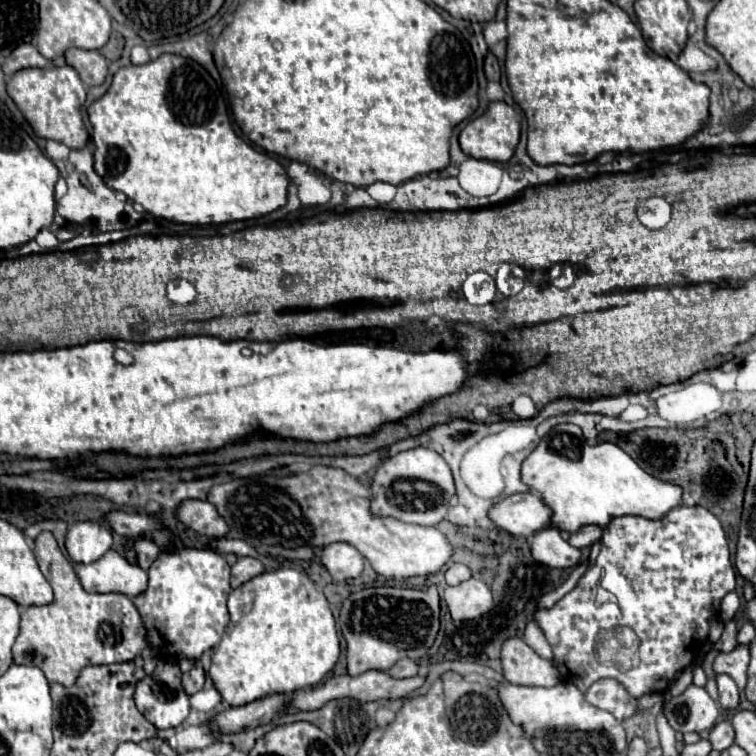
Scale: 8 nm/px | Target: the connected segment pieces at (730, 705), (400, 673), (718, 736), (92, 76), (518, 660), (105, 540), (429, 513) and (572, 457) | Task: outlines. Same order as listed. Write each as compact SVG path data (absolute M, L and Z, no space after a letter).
M717 675L719 685L719 707L721 709L737 709L739 705L739 689L735 681L727 675Z
M403 657L403 659L399 659L391 669L389 669L389 673L393 675L393 677L413 677L413 675L417 675L419 673L419 665L413 661L413 659L409 659L409 657Z
M721 721L717 723L711 731L709 731L709 741L713 743L715 751L725 751L727 747L733 745L735 741L735 731L731 727L729 721Z
M71 47L65 51L65 61L71 65L87 87L103 85L107 77L107 61L99 51L85 51Z
M511 637L501 647L503 677L513 685L553 687L561 681L557 667L539 657L523 639Z
M77 521L67 531L67 553L77 563L91 563L103 557L113 545L111 531L97 521Z
M415 447L387 457L379 465L371 483L371 513L377 517L395 517L403 523L435 527L445 519L453 495L455 483L445 459L427 447Z
M571 423L553 427L541 439L539 447L525 459L521 477L523 483L539 491L547 505L551 505L553 525L569 533L593 523L607 527L611 519L621 515L657 521L683 501L683 489L679 485L649 475L615 443L587 445L581 429Z

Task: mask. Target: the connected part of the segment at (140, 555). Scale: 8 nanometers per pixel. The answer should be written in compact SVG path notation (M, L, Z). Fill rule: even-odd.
M143 539L135 541L135 543L133 543L133 549L135 549L135 553L137 553L137 565L139 565L141 569L149 569L149 565L157 559L157 555L159 555L159 551L161 551L153 541L143 541Z

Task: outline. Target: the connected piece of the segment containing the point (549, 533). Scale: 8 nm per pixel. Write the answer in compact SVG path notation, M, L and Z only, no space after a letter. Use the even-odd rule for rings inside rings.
M549 527L535 533L535 537L531 539L531 553L539 563L549 567L559 567L559 569L577 565L581 557L581 549L569 545L561 537L557 527Z

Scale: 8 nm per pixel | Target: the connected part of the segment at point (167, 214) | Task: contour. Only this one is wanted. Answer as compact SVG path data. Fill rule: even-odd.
M163 53L161 57L157 57L151 63L145 65L127 65L121 67L115 77L111 87L107 89L107 93L103 97L99 97L97 101L93 101L87 109L89 113L89 121L93 125L93 143L95 143L95 171L99 173L99 177L103 177L105 185L117 191L123 191L133 203L139 203L147 213L167 219L167 221L175 221L175 223L185 223L185 225L207 225L207 223L227 223L227 221L241 221L241 219L255 219L261 215L267 215L279 207L283 207L287 203L287 187L289 187L289 175L287 171L267 153L261 153L257 149L253 149L247 141L243 141L241 137L235 135L231 123L229 123L229 115L227 115L227 105L223 99L221 89L217 87L215 79L193 59L181 57L181 55L173 55L173 53Z

